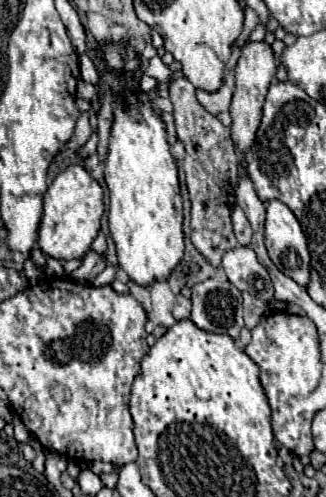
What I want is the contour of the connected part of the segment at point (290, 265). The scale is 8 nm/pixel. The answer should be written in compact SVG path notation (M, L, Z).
M268 202L264 232L266 232L264 244L266 244L268 254L270 254L272 262L276 264L276 268L282 274L286 274L288 278L292 278L298 286L306 288L310 282L310 252L308 252L308 242L302 232L302 226L296 220L296 216L292 214L292 210L288 206L284 206L282 202Z

